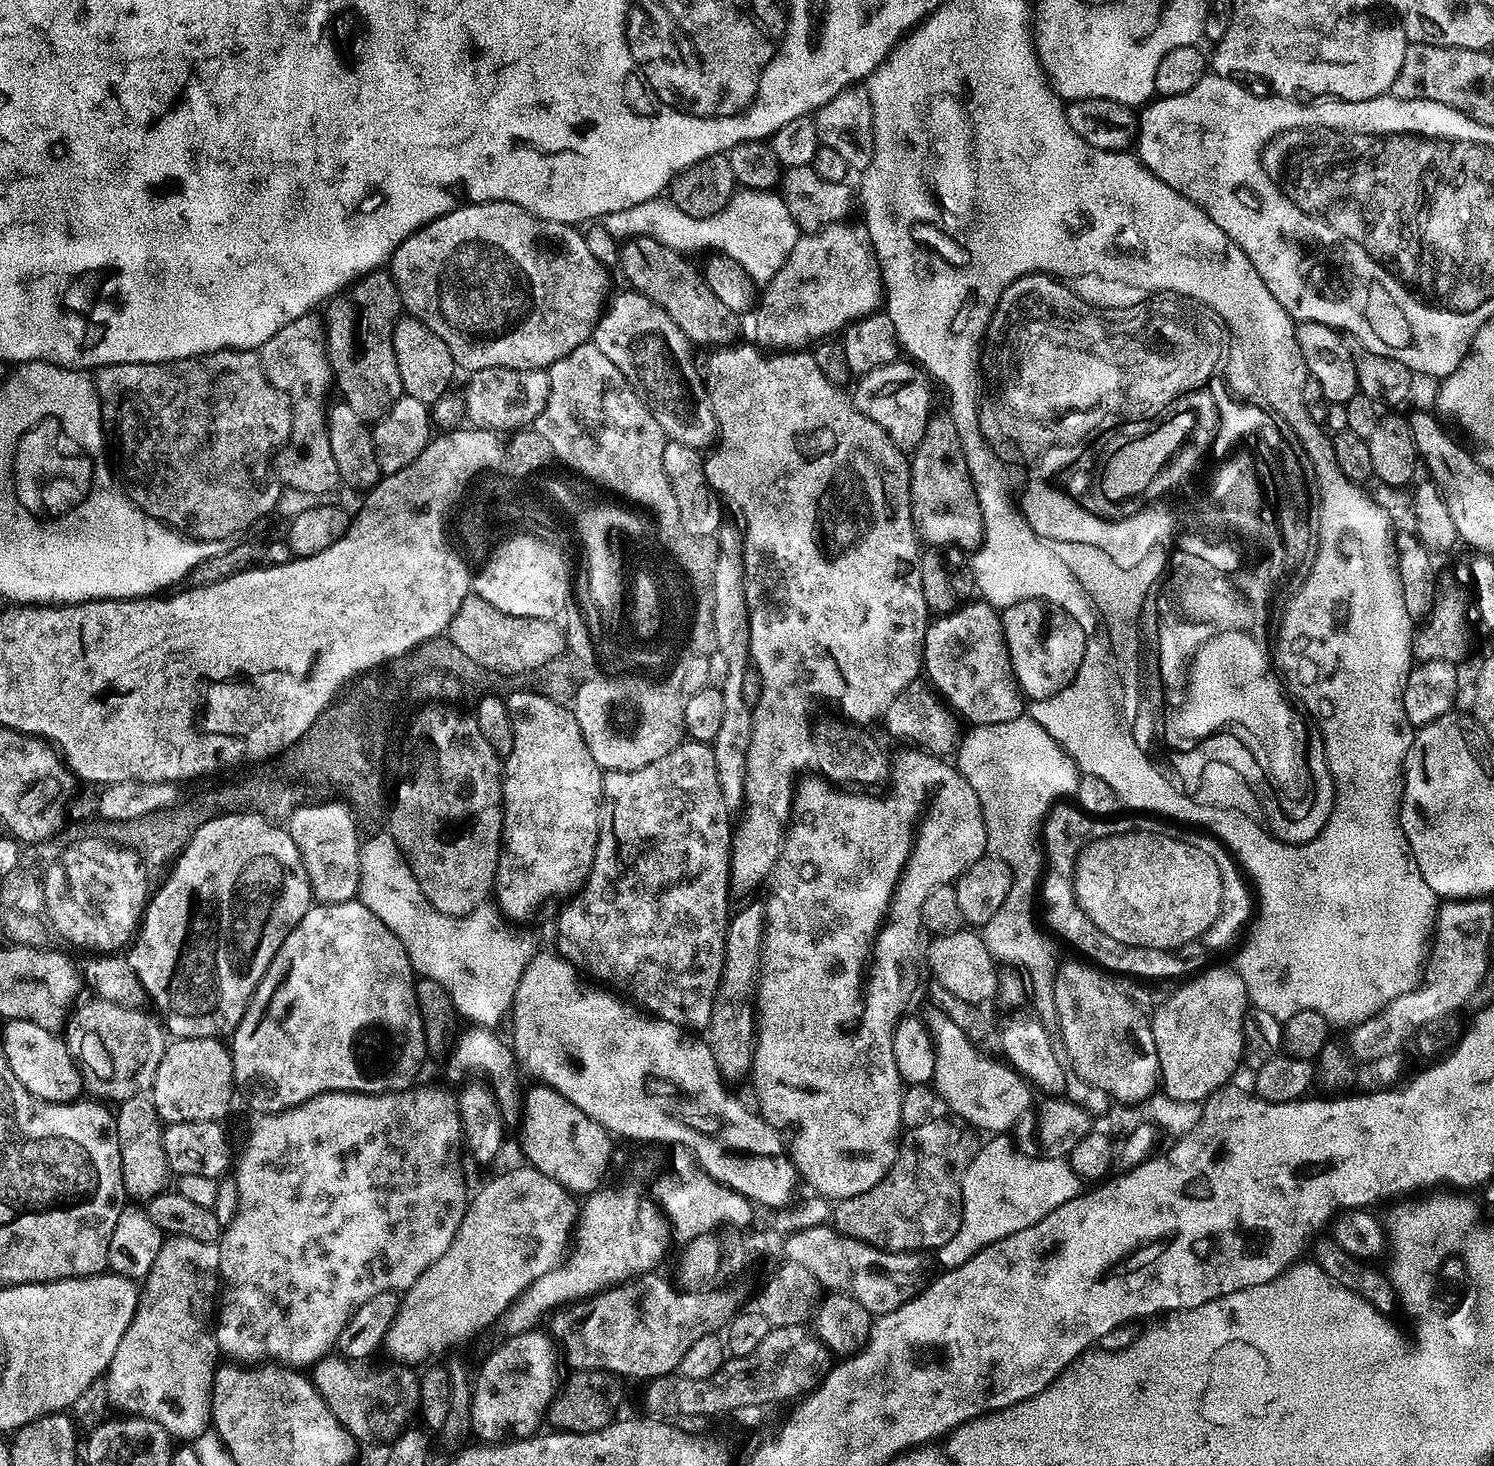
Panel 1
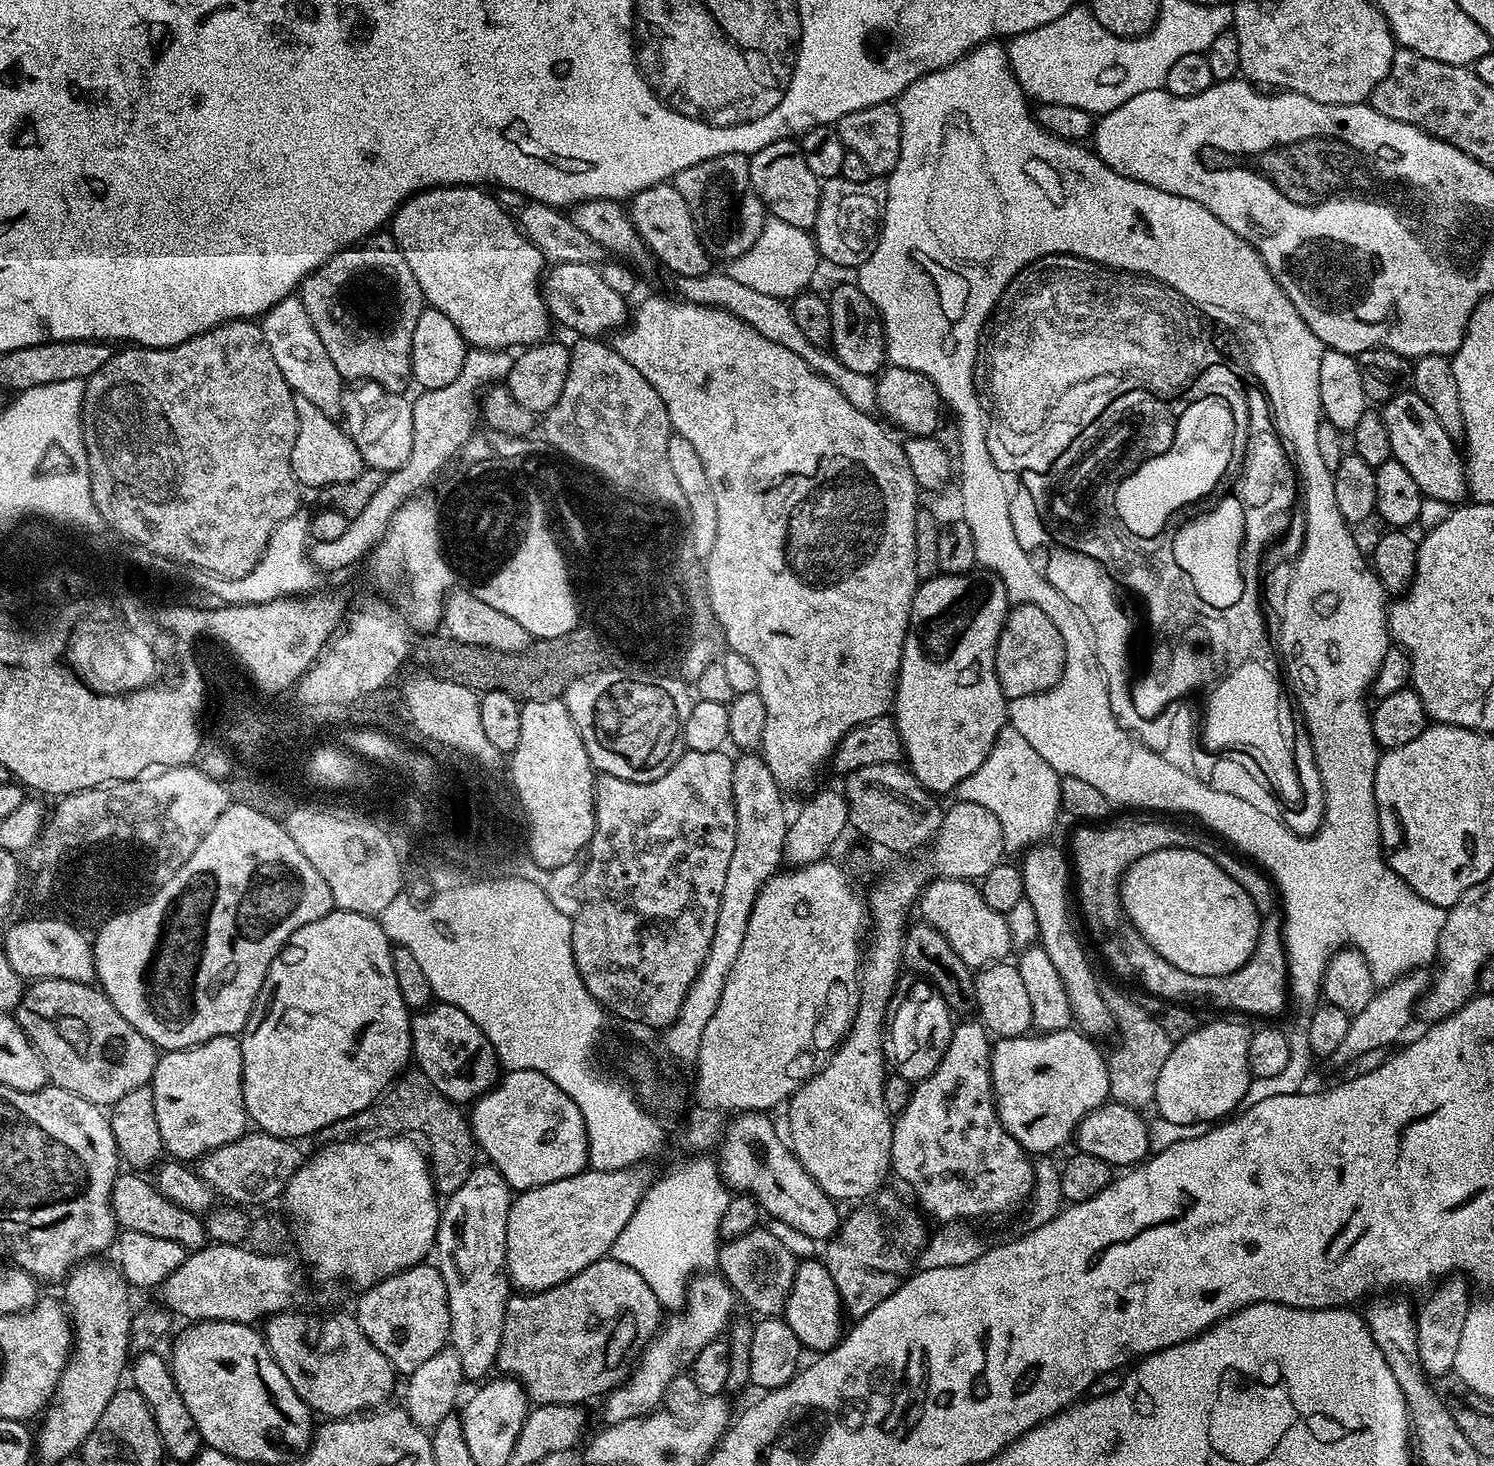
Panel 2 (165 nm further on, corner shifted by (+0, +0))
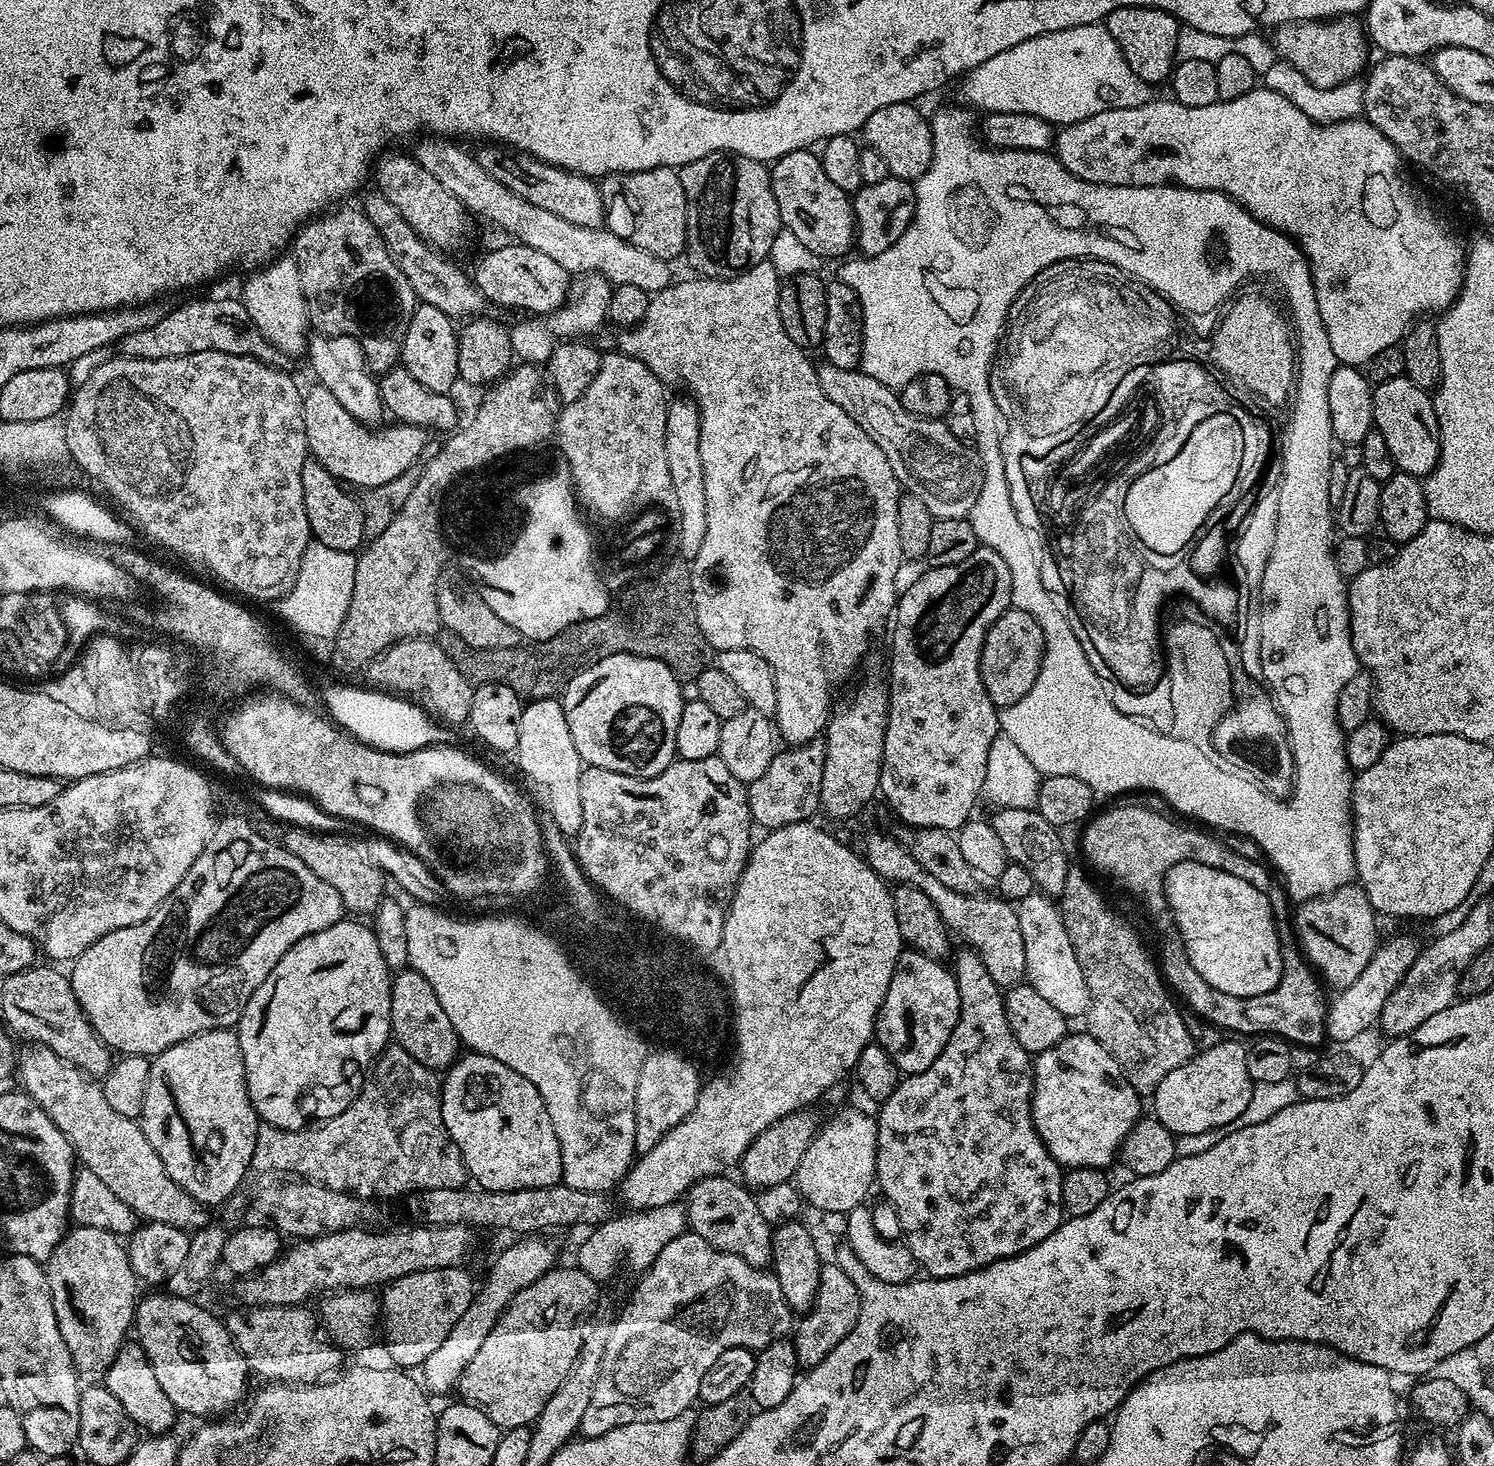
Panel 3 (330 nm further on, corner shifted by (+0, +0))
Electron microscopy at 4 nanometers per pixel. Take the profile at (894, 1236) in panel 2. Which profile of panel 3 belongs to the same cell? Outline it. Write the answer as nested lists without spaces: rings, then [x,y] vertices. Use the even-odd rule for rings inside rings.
[[[824,1262],[820,1265],[820,1277],[818,1278],[818,1294],[812,1304],[810,1311],[803,1313],[799,1317],[794,1328],[794,1343],[796,1345],[796,1362],[801,1369],[807,1370],[818,1366],[854,1330],[856,1321],[856,1310],[858,1307],[858,1297],[854,1282],[846,1278],[846,1274],[835,1262]]]

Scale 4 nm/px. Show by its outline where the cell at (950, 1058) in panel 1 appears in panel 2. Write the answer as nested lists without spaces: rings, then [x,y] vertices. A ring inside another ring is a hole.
[[[1075,1027],[1057,1032],[1045,1032],[1043,1034],[1025,1034],[1022,1036],[1005,1036],[997,1039],[992,1046],[992,1065],[990,1074],[992,1075],[992,1098],[996,1101],[996,1113],[1009,1134],[1024,1147],[1025,1152],[1035,1154],[1035,1152],[1044,1152],[1040,1154],[1050,1154],[1055,1148],[1060,1148],[1064,1143],[1073,1139],[1076,1127],[1079,1126],[1081,1118],[1090,1110],[1102,1106],[1109,1099],[1110,1078],[1108,1077],[1108,1062],[1105,1053],[1096,1049],[1097,1041],[1084,1035],[1083,1032]]]

